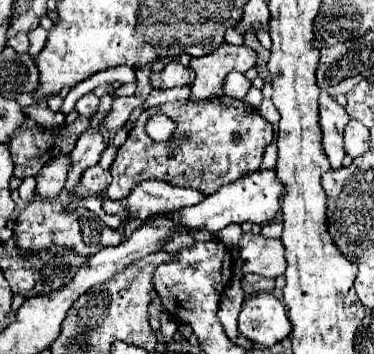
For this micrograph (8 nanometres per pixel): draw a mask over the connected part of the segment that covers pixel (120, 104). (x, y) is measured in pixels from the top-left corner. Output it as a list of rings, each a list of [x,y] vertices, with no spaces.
[[[122,96],[122,98],[116,98],[114,104],[112,104],[112,108],[110,108],[110,112],[106,114],[106,118],[102,122],[104,128],[110,130],[110,132],[122,128],[126,124],[126,120],[130,118],[132,110],[138,108],[138,106],[142,106],[142,98],[138,98],[138,96],[130,96],[130,98]]]

